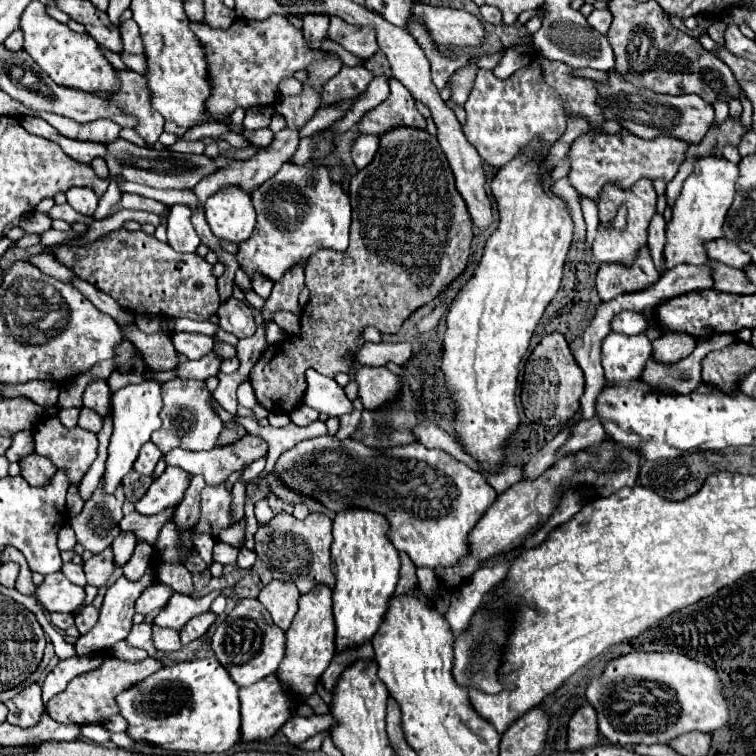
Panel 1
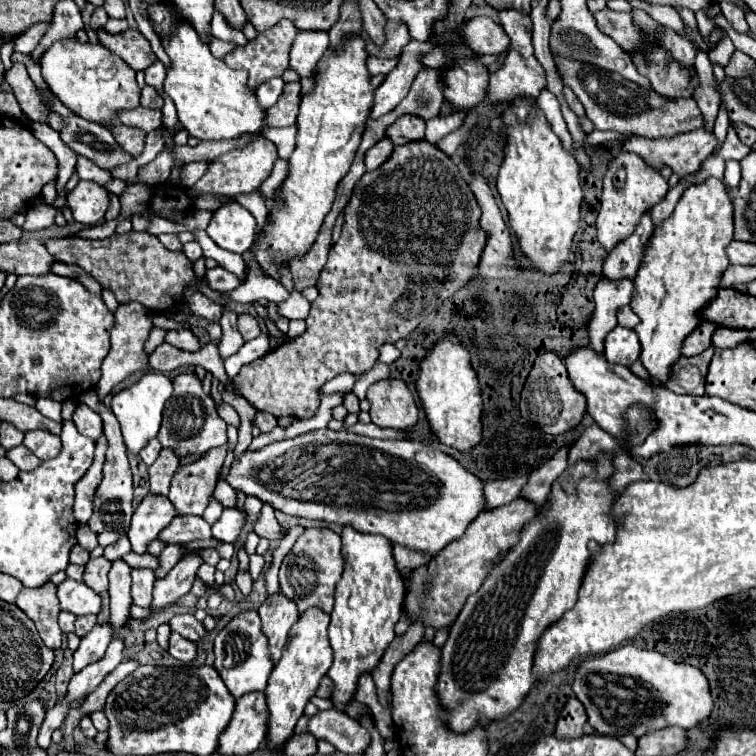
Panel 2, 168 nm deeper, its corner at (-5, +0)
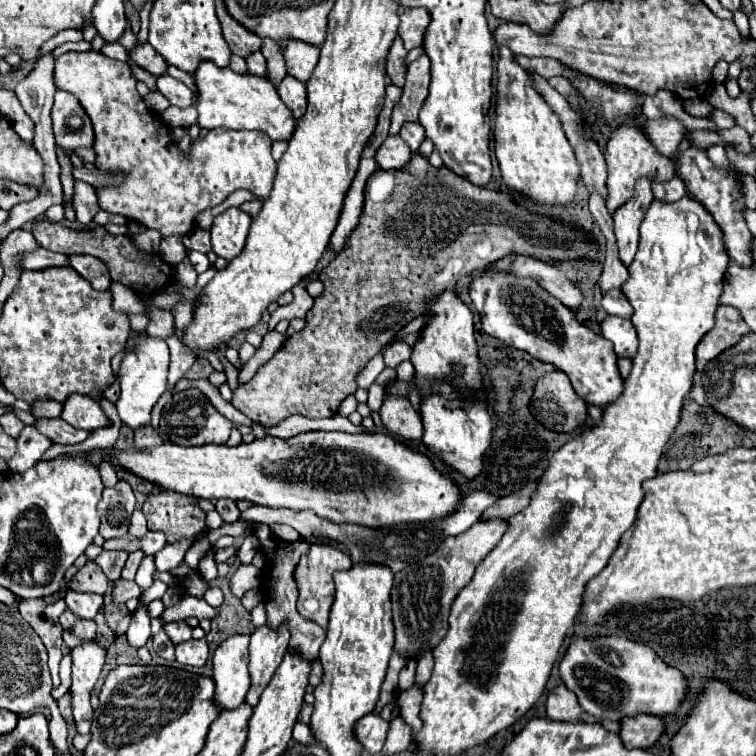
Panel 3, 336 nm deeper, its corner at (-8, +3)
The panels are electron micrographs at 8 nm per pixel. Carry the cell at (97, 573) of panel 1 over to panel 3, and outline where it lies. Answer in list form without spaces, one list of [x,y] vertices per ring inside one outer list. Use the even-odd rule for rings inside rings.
[[[88,561],[68,583],[66,583],[66,589],[72,589],[72,591],[78,591],[78,593],[106,593],[108,589],[108,579],[104,575],[104,571],[94,563],[94,561]]]

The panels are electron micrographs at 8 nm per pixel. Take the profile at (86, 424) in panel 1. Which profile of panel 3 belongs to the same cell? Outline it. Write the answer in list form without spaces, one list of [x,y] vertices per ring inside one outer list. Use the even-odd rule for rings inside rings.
[[[72,393],[72,397],[68,397],[62,403],[62,413],[60,417],[70,423],[76,429],[86,429],[86,431],[94,431],[100,427],[110,427],[110,419],[106,417],[106,413],[100,407],[100,401],[92,399],[92,397],[84,397],[80,393]]]

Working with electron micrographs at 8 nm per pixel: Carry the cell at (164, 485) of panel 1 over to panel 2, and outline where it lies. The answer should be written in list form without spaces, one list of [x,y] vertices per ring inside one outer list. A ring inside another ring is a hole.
[[[149,494],[143,498],[143,502],[137,506],[131,528],[127,532],[129,542],[133,546],[133,552],[143,554],[145,546],[175,518],[175,508],[167,496],[161,494]]]

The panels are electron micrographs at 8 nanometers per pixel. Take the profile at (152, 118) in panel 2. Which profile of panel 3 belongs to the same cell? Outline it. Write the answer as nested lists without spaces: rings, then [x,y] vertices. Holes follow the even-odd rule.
[[[190,105],[186,109],[178,109],[178,107],[170,107],[162,113],[162,121],[174,129],[174,127],[190,127],[198,121],[198,115],[196,115],[196,109]]]

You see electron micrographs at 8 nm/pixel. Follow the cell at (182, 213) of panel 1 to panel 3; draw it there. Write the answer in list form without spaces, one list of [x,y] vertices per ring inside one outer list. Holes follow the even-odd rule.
[[[190,251],[188,259],[190,259],[192,267],[196,269],[196,273],[204,273],[204,271],[210,267],[210,261],[208,261],[208,257],[206,257],[204,253],[198,253],[198,251]]]

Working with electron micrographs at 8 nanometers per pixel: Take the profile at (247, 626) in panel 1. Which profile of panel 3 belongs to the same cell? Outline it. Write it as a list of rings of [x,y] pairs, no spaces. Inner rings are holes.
[[[232,635],[220,643],[212,657],[214,703],[220,709],[236,709],[248,693],[248,635]]]

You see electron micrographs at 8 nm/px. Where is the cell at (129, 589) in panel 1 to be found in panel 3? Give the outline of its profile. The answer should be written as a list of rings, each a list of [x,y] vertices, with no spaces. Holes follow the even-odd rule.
[[[90,641],[88,645],[80,645],[80,649],[72,651],[72,715],[76,723],[76,733],[86,735],[90,733],[92,723],[92,705],[90,693],[100,677],[104,667],[106,651],[96,643]]]

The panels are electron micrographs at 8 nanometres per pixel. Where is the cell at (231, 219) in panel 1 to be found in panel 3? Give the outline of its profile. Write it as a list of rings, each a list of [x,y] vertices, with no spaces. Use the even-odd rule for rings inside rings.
[[[236,207],[218,215],[212,225],[212,251],[222,259],[232,261],[244,249],[250,223],[250,215]]]

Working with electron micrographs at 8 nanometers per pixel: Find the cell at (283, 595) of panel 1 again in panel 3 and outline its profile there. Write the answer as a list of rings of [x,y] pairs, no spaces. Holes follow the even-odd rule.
[[[266,625],[252,633],[250,647],[248,647],[250,649],[248,671],[250,671],[252,685],[246,695],[246,703],[250,707],[256,707],[262,691],[270,683],[278,665],[282,663],[288,641],[290,641],[290,637],[288,637],[288,629],[284,629],[284,625],[280,627],[278,633],[272,633],[272,629],[268,629]]]

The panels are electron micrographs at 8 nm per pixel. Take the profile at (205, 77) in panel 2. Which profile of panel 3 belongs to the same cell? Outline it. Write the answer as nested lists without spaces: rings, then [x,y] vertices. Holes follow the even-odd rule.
[[[212,61],[200,63],[194,73],[198,87],[198,101],[194,103],[198,111],[198,123],[202,129],[246,129],[246,131],[262,131],[272,141],[288,141],[296,129],[296,119],[290,109],[282,103],[278,91],[264,77],[256,75],[238,75],[230,67],[216,67]]]

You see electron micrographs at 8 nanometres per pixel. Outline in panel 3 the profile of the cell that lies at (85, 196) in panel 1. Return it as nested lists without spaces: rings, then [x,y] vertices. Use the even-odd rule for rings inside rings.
[[[76,181],[74,183],[74,197],[72,197],[74,209],[76,209],[76,219],[82,225],[90,225],[92,217],[100,211],[96,195],[94,195],[94,187],[84,183],[84,181]]]

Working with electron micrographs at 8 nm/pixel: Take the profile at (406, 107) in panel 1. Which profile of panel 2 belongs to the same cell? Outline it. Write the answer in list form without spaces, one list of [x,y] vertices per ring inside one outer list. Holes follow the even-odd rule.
[[[415,114],[399,116],[385,132],[393,144],[405,144],[409,140],[421,140],[425,136],[425,120]]]

